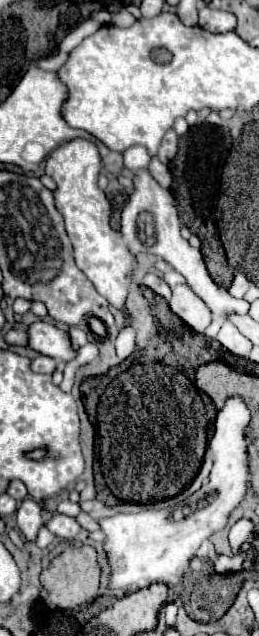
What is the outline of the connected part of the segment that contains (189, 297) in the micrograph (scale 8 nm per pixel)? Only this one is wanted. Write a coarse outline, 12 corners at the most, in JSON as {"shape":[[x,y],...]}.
{"shape":[[188,285],[172,289],[170,309],[196,333],[210,309]]}

